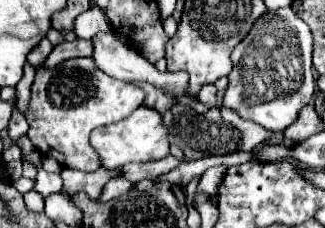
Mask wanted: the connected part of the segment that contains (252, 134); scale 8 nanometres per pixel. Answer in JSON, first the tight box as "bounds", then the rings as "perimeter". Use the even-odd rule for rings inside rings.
{"bounds":[221,108,269,152],"perimeter":[[[221,108],[221,114],[223,114],[225,122],[233,124],[241,132],[241,138],[237,140],[237,150],[239,152],[251,152],[251,150],[255,150],[255,146],[261,144],[261,142],[265,142],[265,138],[269,136],[269,132],[263,126],[239,118],[235,110]]]}

